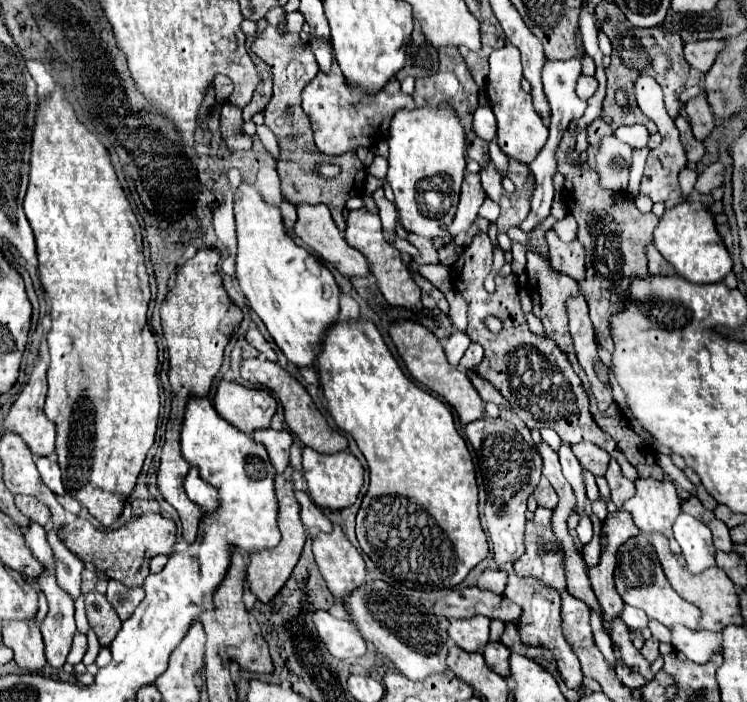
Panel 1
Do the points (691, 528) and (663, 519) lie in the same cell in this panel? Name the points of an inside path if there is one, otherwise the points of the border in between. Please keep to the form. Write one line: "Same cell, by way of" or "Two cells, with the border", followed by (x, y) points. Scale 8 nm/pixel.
Two cells, with the border (682, 512), (674, 520), (672, 526), (674, 538), (677, 540), (677, 543), (681, 546), (682, 554)

